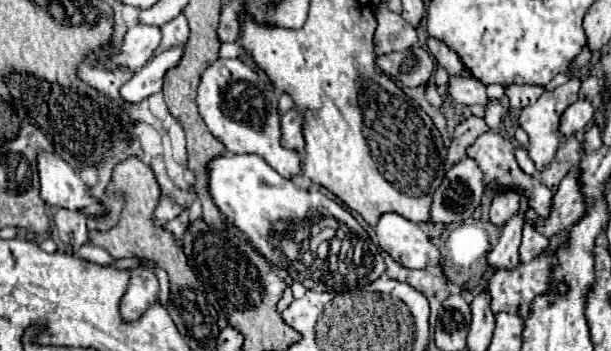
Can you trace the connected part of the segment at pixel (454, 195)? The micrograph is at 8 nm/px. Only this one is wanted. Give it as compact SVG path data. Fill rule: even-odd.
M462 158L460 162L456 162L456 164L446 172L444 182L442 182L440 188L434 192L432 218L430 218L430 222L452 224L452 222L462 222L462 220L470 218L472 212L478 208L482 194L484 194L484 174L482 174L480 166L478 166L476 160L472 160L472 158Z

